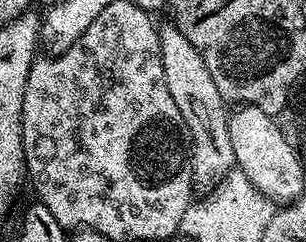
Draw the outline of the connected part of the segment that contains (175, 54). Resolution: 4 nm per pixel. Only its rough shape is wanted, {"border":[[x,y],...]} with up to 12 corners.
{"border":[[158,31],[166,90],[190,137],[192,183],[233,171],[230,112],[202,54]]}

